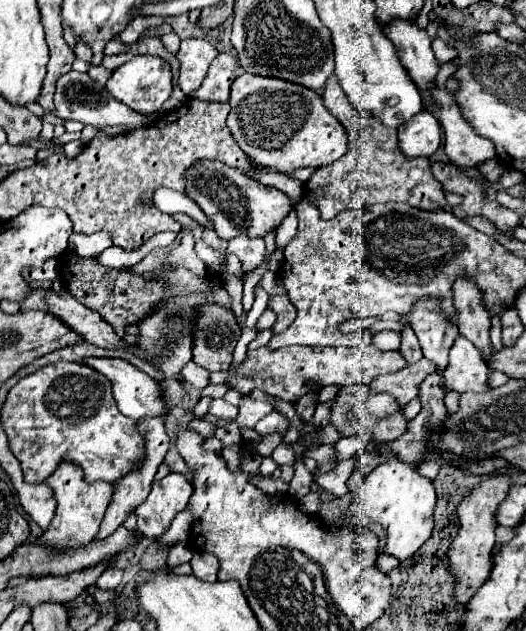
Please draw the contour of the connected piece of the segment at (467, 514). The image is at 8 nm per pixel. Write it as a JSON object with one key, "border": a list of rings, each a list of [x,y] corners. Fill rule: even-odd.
{"border":[[[490,476],[480,482],[458,506],[458,520],[460,520],[460,530],[458,536],[454,538],[448,558],[450,558],[450,570],[456,576],[456,600],[460,604],[468,604],[468,598],[476,594],[476,590],[488,580],[490,576],[490,556],[492,556],[492,546],[494,546],[494,528],[496,528],[496,508],[508,496],[510,488],[510,476]]]}

